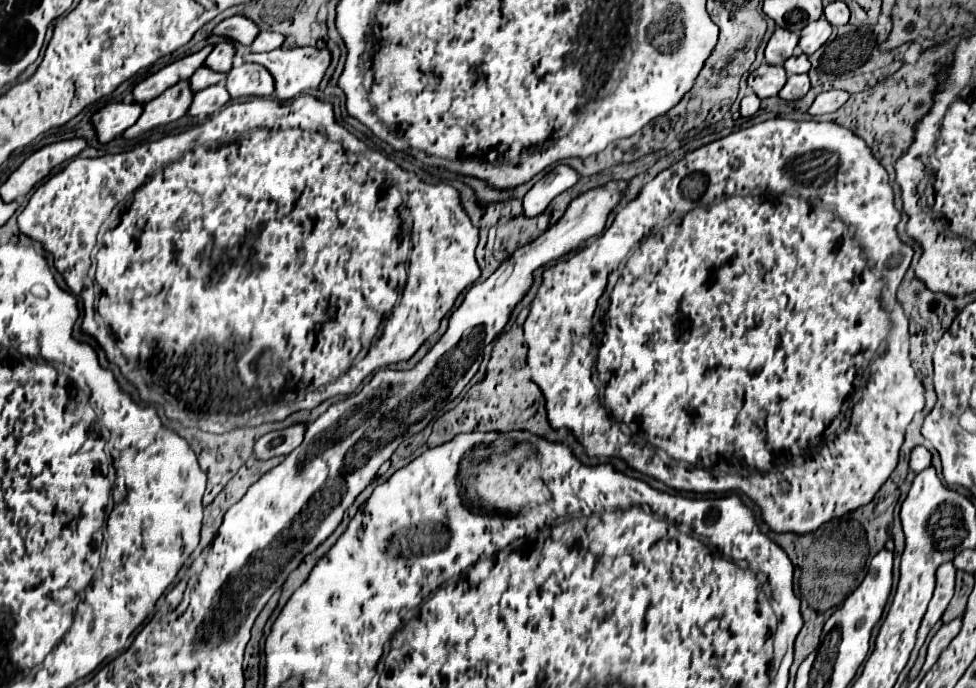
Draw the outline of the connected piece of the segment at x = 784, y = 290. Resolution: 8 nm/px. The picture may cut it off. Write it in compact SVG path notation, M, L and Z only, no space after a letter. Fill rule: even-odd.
M781 118L759 122L755 126L737 130L721 140L705 144L685 154L683 160L679 160L671 168L657 174L641 190L637 198L625 202L617 210L613 224L607 230L603 230L593 244L577 252L573 258L559 262L557 266L543 272L543 284L535 300L531 302L531 312L525 320L523 330L525 330L525 340L529 344L527 364L529 364L530 378L535 380L535 384L545 394L547 418L551 420L551 426L569 428L575 434L575 438L585 446L591 458L619 456L631 468L641 470L649 476L655 476L675 490L743 492L761 506L763 520L775 532L795 532L795 534L815 532L821 524L829 522L831 518L841 518L843 514L871 502L875 492L885 484L885 480L897 466L899 450L904 442L909 422L925 406L923 384L915 376L907 356L909 352L907 340L905 338L899 340L897 336L889 334L891 310L885 308L881 302L883 284L889 290L889 296L893 300L895 288L905 276L913 256L913 248L909 248L897 238L895 226L899 222L899 212L893 206L893 190L887 180L889 176L885 168L873 158L867 144L859 136L855 136L849 128L843 128L835 122L813 122L813 120L793 122L793 120L781 120ZM625 260L627 264L621 272L621 278L617 280L613 292L605 296L607 308L603 308L603 314L595 322L593 320L595 310L599 306L601 296L605 294L607 276L613 270L617 270L619 264ZM595 338L599 342L599 360L597 360L597 346L593 342ZM887 338L889 338L887 352L881 354L875 362L871 362L873 354L877 354L881 340L887 340ZM595 364L599 368L601 382L607 386L605 402L601 404L597 402L595 396L591 398L581 396L581 394L599 394L597 386L591 382L591 370ZM861 372L863 374L869 372L863 396L853 406L853 412L845 428L839 434L835 434L841 420L849 414L847 402L849 402L849 396L855 392L853 380ZM621 422L629 424L635 430L633 436L625 436L625 432L619 426ZM661 450L667 454L669 460L661 460ZM777 454L781 454L783 458L791 454L799 458L795 462L789 462L783 468L783 472L763 472L753 468L753 472L745 474L739 470L747 466L749 462L759 462L759 458L767 458L773 462Z

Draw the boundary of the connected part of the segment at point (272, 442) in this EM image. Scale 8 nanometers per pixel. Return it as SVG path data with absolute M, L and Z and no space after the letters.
M293 424L289 428L269 432L257 440L253 454L261 460L267 460L279 454L287 456L291 450L295 450L303 442L305 430L307 430L307 424Z

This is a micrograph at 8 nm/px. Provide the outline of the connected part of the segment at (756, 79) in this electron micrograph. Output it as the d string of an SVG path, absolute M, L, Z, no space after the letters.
M761 64L751 76L749 84L753 86L755 94L759 98L771 98L777 96L779 90L787 82L787 72L783 66L773 66L773 64Z

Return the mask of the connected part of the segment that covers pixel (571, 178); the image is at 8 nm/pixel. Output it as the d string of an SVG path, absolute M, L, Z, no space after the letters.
M567 164L555 166L547 176L543 176L523 198L523 214L527 218L539 216L551 204L555 196L565 192L577 182L577 172L571 170Z

